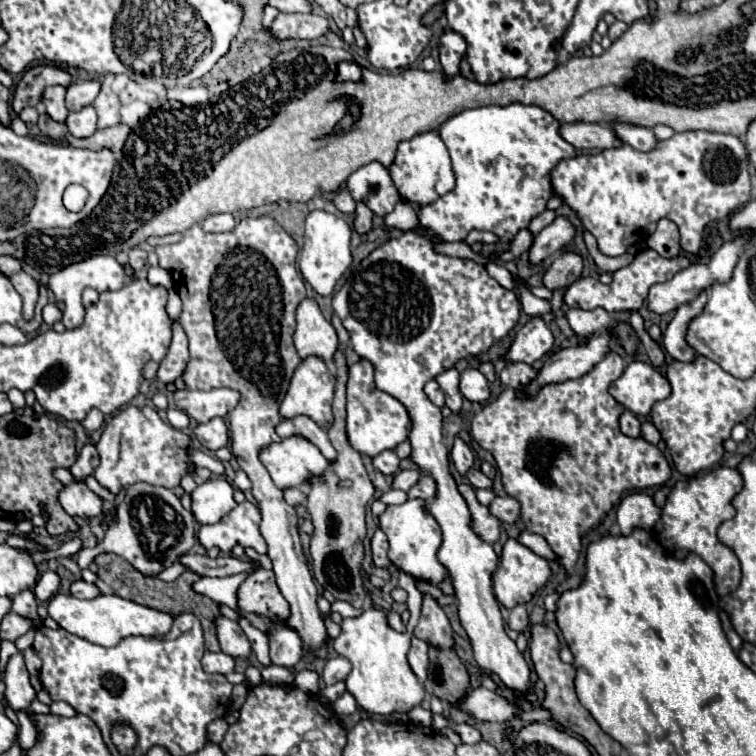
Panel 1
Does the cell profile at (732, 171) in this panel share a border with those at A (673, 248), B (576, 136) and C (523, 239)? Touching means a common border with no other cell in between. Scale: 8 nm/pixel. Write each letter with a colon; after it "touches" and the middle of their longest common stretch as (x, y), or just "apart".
A: touches (671, 221)
B: touches (602, 149)
C: apart

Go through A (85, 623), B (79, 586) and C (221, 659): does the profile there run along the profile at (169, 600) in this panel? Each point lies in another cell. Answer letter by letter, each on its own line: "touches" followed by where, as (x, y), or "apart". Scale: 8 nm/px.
A: touches (139, 603)
B: touches (98, 588)
C: touches (212, 651)

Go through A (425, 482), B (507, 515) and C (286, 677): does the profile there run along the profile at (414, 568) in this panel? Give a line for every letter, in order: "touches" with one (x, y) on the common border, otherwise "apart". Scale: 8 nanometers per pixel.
A: touches (419, 498)
B: apart
C: apart

